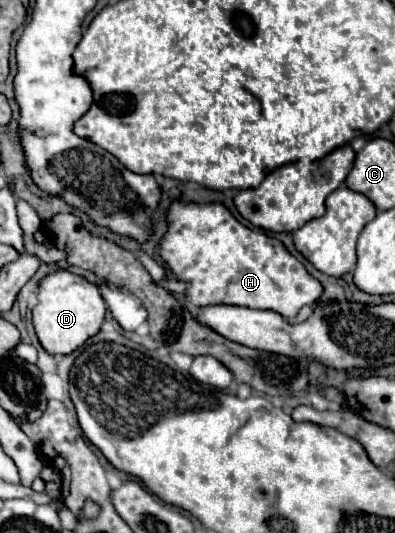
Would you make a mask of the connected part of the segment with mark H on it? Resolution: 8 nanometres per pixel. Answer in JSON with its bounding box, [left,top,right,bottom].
[160,200,324,320]

